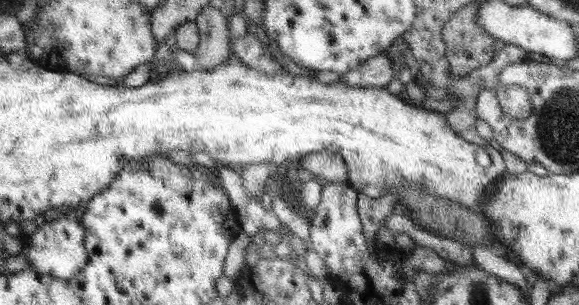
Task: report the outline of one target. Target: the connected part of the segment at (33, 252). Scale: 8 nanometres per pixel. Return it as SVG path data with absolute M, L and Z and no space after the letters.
M62 214L54 221L48 221L42 227L38 227L32 236L24 237L21 253L28 259L30 270L59 280L70 279L82 271L88 263L84 237L86 237L86 231L83 224L74 216Z

